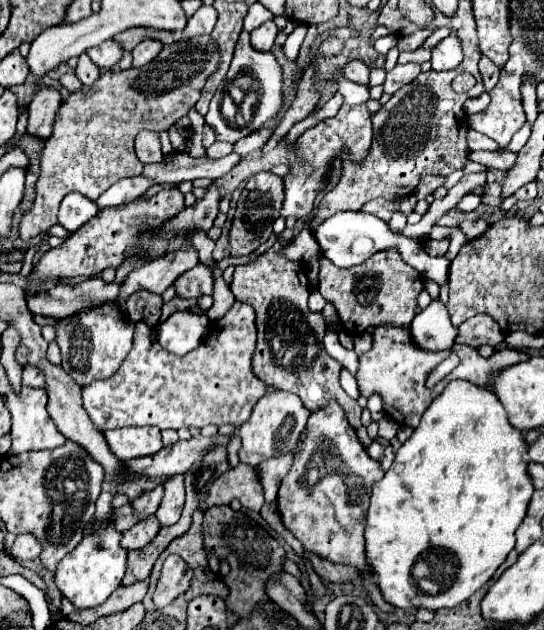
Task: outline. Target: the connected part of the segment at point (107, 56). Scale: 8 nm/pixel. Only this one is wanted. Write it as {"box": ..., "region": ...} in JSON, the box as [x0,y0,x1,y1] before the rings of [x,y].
{"box":[88,39,124,69],"region":[[[108,39],[108,41],[100,43],[100,45],[96,45],[94,49],[90,49],[90,51],[88,51],[88,57],[90,57],[100,69],[110,69],[110,67],[114,67],[114,65],[120,61],[122,53],[124,53],[122,47],[120,47],[120,45],[114,45],[114,41]]]}

